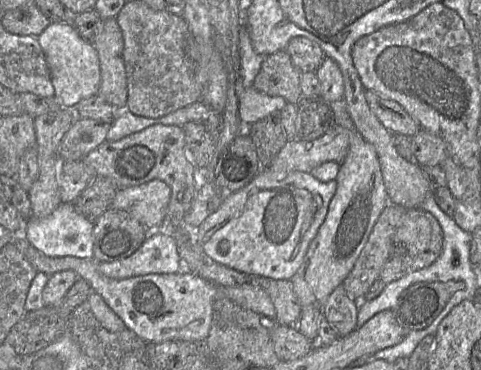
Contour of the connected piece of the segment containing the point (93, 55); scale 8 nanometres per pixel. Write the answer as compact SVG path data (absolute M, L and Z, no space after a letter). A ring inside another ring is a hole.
M51 23L37 39L50 70L55 100L62 108L74 109L82 100L98 94L100 62L92 42L83 40L71 24L59 23Z

